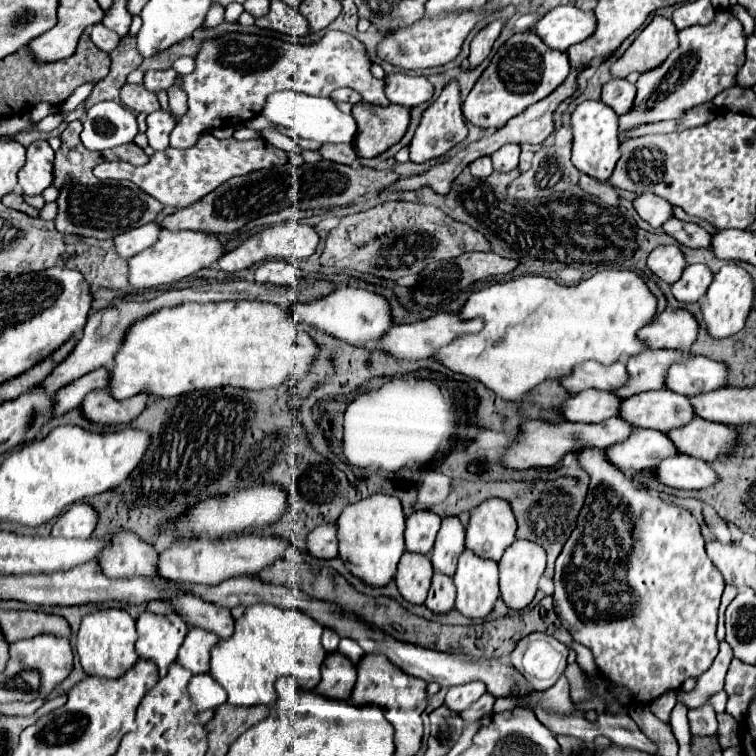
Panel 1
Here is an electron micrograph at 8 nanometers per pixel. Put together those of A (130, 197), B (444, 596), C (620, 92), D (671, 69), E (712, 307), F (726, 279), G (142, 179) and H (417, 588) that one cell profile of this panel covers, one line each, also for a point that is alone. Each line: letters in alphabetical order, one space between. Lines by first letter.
A
B
C
D
E F
G
H

